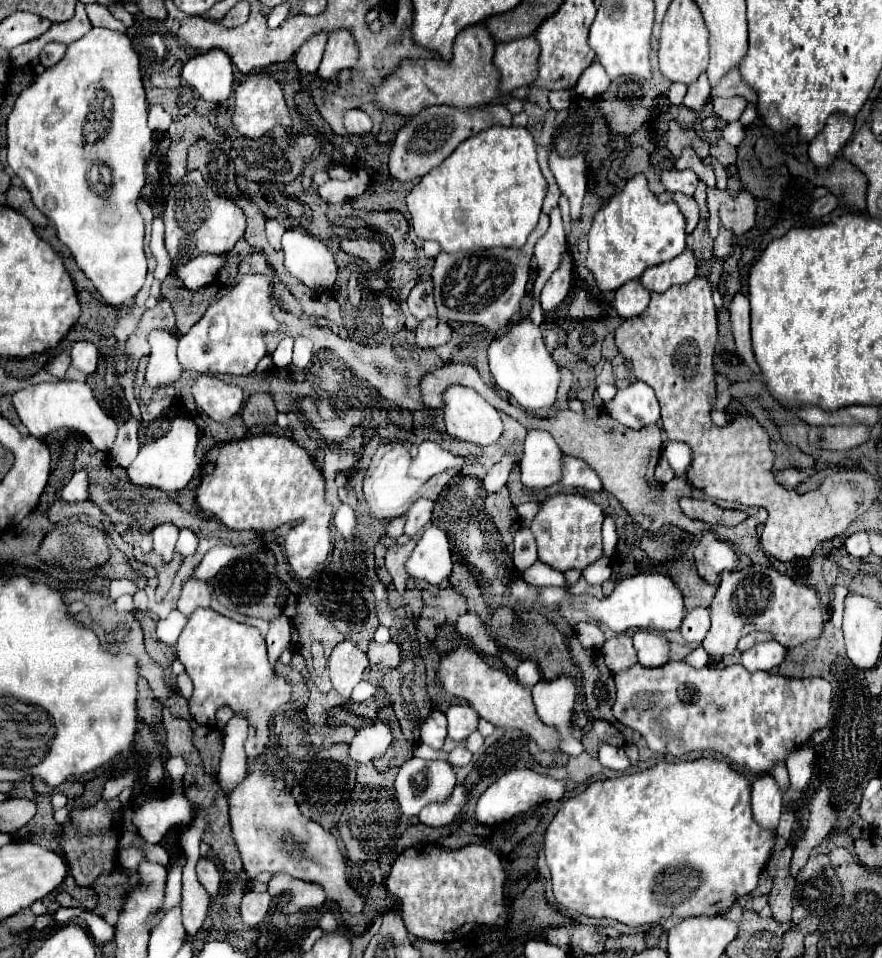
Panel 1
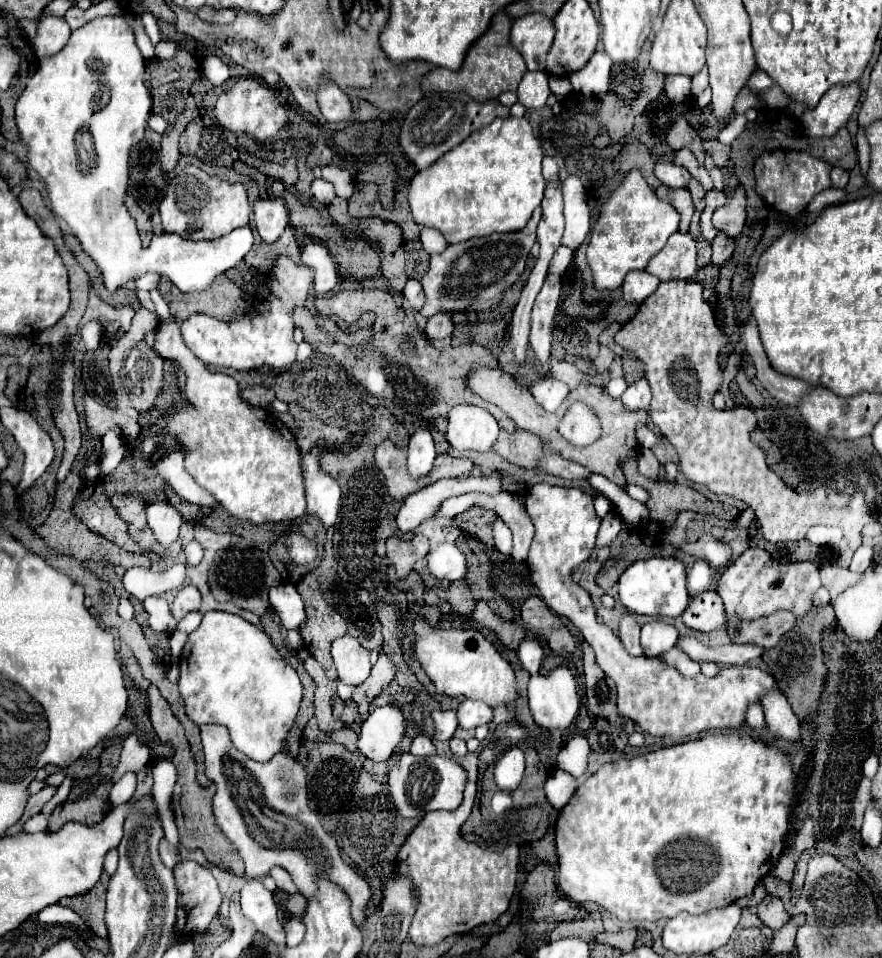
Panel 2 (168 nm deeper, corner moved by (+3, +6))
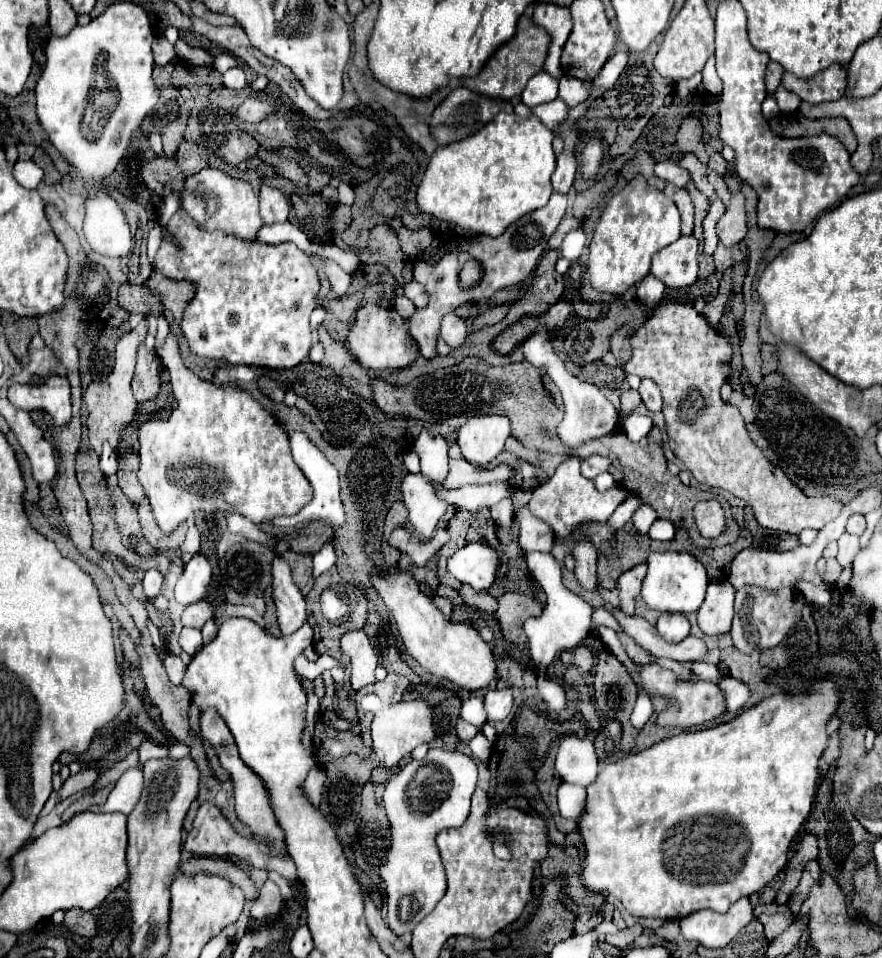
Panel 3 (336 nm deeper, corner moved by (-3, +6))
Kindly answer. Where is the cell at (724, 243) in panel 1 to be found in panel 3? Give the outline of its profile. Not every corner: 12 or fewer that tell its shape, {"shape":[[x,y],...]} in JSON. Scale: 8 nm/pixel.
{"shape":[[719,244],[713,252],[715,268],[725,272],[743,260],[739,246]]}

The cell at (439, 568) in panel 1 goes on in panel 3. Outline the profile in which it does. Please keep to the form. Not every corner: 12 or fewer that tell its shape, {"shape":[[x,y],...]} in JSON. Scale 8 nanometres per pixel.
{"shape":[[481,542],[457,550],[447,570],[475,590],[495,580],[497,552]]}

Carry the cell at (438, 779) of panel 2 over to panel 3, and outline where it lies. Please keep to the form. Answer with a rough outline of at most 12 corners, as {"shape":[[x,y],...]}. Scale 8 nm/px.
{"shape":[[431,748],[385,786],[387,924],[445,894],[435,836],[469,816],[477,762]]}

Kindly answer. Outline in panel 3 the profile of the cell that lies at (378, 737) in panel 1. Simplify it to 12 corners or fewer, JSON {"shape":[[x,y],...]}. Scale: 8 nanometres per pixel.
{"shape":[[423,700],[379,710],[373,752],[391,768],[435,738]]}

